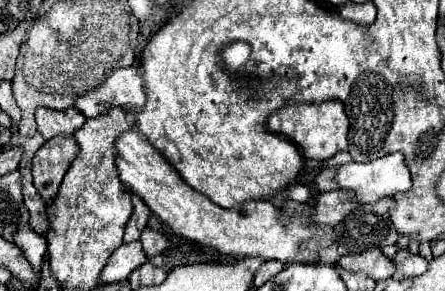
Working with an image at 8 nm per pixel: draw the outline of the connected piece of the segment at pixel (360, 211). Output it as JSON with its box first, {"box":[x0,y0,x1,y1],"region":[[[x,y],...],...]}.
{"box":[320,196,400,264],"region":[[[386,196],[386,198],[378,200],[376,204],[362,204],[356,210],[352,210],[352,214],[346,216],[336,226],[336,242],[330,248],[320,252],[320,264],[334,264],[344,254],[356,254],[356,252],[362,252],[368,248],[384,248],[384,246],[396,244],[400,236],[398,236],[396,228],[392,226],[392,220],[388,214],[390,204],[394,204],[394,198]]]}

